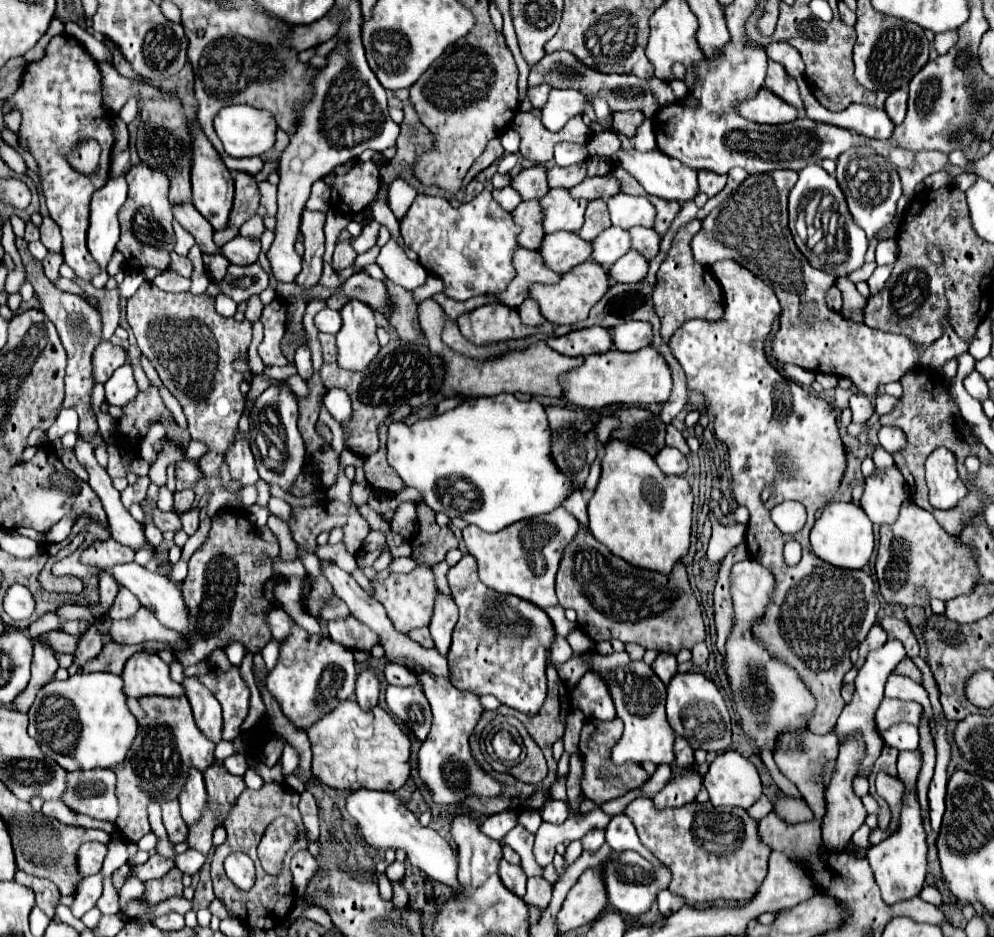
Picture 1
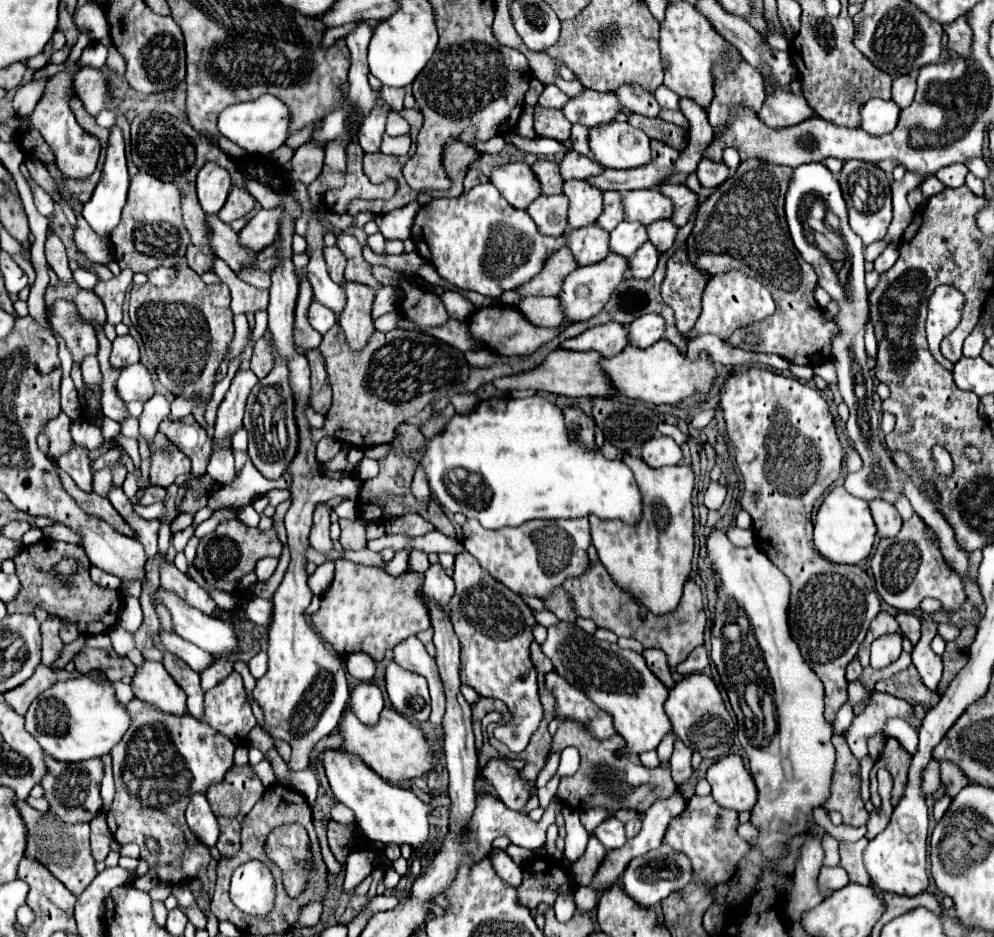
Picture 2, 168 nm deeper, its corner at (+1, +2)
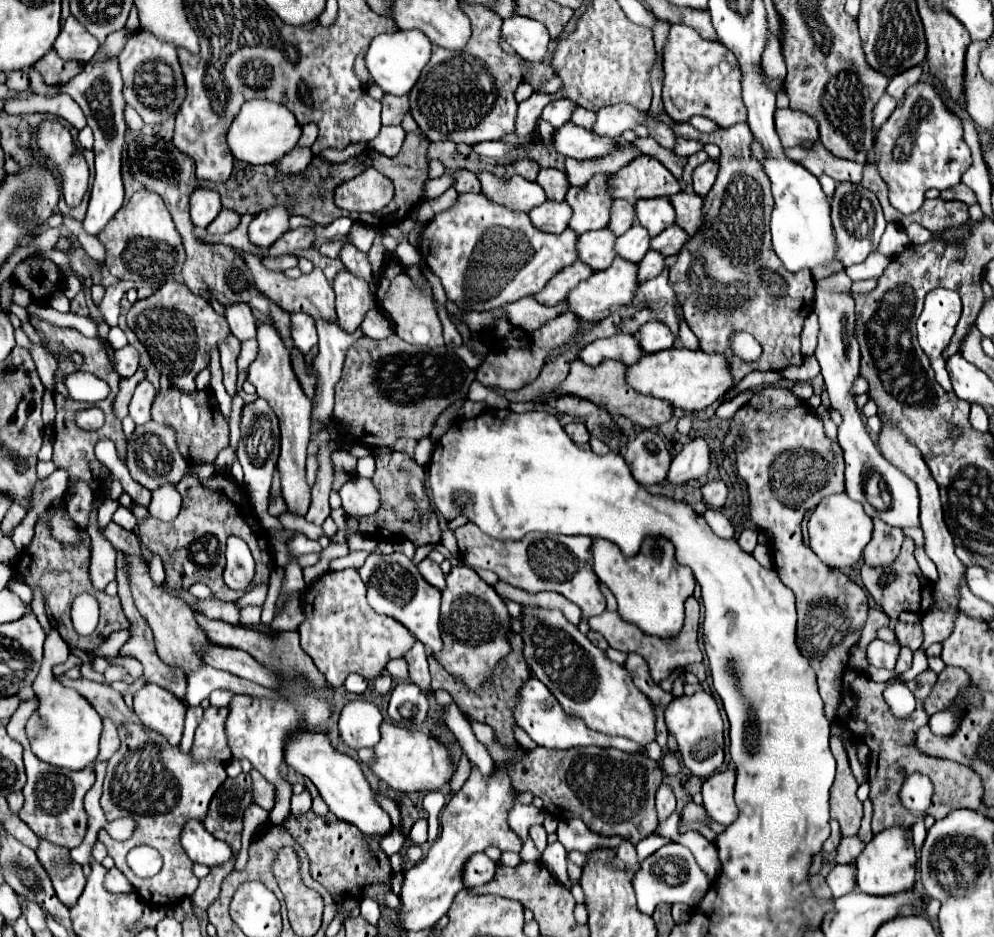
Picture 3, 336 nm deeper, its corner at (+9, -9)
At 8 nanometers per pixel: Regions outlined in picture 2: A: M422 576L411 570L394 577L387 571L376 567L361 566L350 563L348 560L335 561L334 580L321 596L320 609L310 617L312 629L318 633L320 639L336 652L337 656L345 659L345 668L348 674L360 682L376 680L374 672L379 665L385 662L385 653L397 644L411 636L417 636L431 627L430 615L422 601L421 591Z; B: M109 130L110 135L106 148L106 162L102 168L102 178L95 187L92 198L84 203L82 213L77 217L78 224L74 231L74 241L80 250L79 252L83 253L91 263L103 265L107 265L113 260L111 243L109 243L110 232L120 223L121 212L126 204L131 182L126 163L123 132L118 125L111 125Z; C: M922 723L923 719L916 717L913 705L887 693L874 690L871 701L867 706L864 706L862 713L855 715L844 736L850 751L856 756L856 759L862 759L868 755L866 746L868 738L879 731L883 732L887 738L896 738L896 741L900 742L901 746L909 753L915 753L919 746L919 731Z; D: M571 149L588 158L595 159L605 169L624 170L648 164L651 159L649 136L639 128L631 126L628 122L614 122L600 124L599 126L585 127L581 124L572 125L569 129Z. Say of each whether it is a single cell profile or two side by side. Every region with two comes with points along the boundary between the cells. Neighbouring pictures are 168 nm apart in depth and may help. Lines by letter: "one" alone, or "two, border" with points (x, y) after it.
A: two, border (344, 658), (349, 653), (360, 651), (368, 655), (378, 665)
B: two, border (80, 216), (99, 235), (108, 237)
C: two, border (882, 731), (883, 723), (889, 717), (897, 716), (904, 719), (918, 733)
D: two, border (588, 127), (586, 143), (594, 158)

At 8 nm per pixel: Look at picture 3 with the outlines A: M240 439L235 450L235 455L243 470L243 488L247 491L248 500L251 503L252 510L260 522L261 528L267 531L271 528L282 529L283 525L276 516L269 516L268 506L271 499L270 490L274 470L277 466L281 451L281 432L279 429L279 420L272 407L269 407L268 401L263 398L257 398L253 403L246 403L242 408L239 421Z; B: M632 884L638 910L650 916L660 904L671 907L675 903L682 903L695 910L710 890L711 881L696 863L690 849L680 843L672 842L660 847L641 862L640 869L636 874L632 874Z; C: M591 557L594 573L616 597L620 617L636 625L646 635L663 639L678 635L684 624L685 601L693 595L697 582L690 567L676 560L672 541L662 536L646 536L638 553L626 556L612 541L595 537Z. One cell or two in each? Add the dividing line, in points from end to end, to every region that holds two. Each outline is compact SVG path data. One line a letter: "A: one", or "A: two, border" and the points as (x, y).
A: one
B: one
C: one

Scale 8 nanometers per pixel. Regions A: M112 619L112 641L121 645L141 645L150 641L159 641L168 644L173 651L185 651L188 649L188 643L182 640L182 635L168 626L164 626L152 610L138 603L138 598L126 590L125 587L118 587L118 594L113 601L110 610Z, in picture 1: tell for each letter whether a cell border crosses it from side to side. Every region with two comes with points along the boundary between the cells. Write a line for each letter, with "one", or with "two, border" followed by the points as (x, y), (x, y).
A: two, border (140, 605), (132, 615), (126, 618), (112, 619)

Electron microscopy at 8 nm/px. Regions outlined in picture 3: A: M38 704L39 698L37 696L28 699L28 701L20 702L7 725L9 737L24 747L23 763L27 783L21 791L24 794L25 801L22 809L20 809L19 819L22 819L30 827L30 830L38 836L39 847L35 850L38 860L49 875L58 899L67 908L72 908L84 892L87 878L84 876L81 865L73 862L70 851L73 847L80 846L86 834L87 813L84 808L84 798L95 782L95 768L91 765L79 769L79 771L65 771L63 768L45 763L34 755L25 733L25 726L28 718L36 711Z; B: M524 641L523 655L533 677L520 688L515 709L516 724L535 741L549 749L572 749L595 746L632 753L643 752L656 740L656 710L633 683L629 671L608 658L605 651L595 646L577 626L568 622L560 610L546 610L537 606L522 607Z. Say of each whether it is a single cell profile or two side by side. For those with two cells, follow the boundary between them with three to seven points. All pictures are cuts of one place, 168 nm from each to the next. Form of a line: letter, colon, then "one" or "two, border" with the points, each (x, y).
A: two, border (39, 838), (46, 838), (57, 845), (66, 846), (70, 850)
B: two, border (533, 677), (543, 683), (566, 712), (579, 718), (591, 729), (630, 738), (644, 748)

